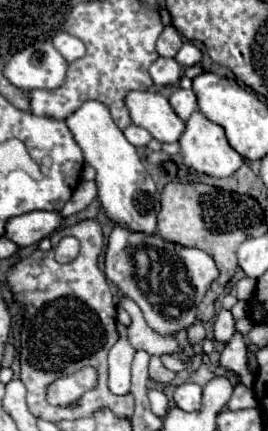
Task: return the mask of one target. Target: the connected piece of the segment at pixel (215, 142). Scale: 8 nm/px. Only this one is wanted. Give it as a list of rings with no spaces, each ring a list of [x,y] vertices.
[[[198,110],[186,122],[184,136],[180,138],[180,154],[182,154],[184,164],[188,168],[194,168],[196,172],[202,172],[202,174],[208,174],[208,176],[214,176],[214,178],[228,178],[244,164],[244,158],[228,144],[224,128],[210,122]]]

